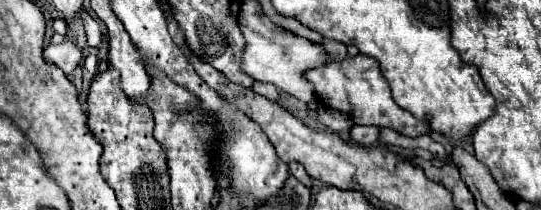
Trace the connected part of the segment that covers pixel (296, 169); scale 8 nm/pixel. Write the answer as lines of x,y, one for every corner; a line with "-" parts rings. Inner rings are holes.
291,164
291,166
289,166
289,172
291,172
301,184
305,184
307,188
313,188
313,180
309,178
309,174
305,172
305,168
303,168
301,164

